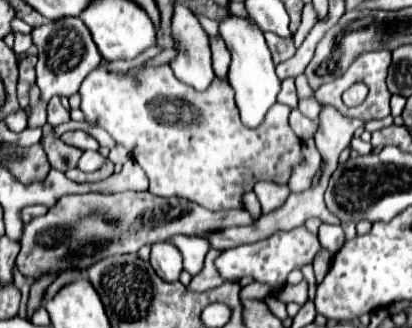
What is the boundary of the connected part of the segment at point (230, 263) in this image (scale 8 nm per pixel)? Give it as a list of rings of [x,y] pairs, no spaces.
[[[306,227],[286,231],[286,233],[274,233],[268,239],[262,239],[258,243],[246,243],[232,247],[224,251],[218,259],[218,269],[226,279],[240,279],[240,277],[254,277],[260,283],[272,285],[274,291],[282,289],[286,283],[286,277],[292,269],[302,269],[304,263],[312,263],[314,255],[320,251],[320,241],[316,235],[308,233]]]

